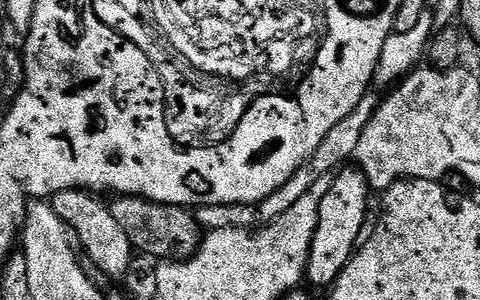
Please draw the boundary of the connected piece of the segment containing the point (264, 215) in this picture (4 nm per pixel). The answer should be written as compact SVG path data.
M378 95L363 96L361 102L357 102L353 114L341 118L341 122L337 122L337 126L333 126L333 130L329 130L329 134L325 134L325 138L321 142L321 146L317 146L314 156L309 157L295 171L293 178L289 178L289 182L285 182L285 186L273 190L273 194L269 194L269 198L265 198L257 204L205 204L196 207L193 215L195 221L199 223L200 229L207 232L216 232L226 228L254 230L262 228L265 224L272 224L274 220L281 218L281 214L293 210L293 206L297 206L297 202L301 202L301 198L305 198L305 194L309 194L309 190L313 190L313 186L326 181L332 174L338 173L346 165L343 163L354 157L357 142L361 142L361 134L365 134L369 122L379 108L379 101Z

